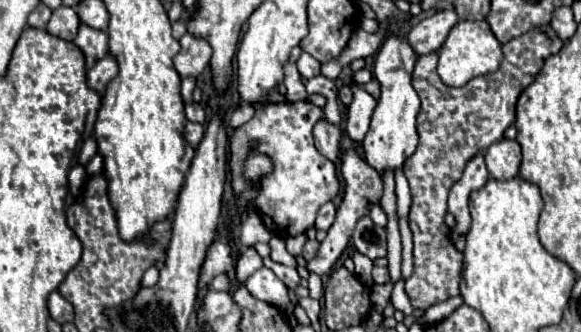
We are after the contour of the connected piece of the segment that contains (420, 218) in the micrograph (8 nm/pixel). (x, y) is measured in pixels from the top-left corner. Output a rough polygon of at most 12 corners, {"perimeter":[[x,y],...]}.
{"perimeter":[[552,26],[502,44],[496,72],[450,88],[418,56],[414,308],[460,294],[444,224],[470,158],[504,138],[520,92],[564,42]]}

